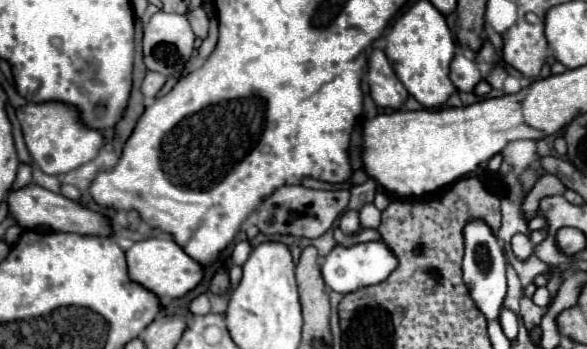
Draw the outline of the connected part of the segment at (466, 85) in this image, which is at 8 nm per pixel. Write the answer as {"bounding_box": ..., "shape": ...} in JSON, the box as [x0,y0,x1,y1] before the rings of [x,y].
{"bounding_box":[450,53,480,93],"shape":[[[458,53],[450,65],[450,81],[458,91],[472,93],[474,87],[480,83],[480,71],[474,61],[466,59],[462,53]]]}

